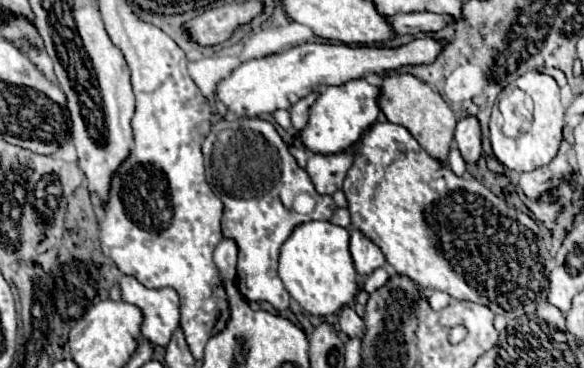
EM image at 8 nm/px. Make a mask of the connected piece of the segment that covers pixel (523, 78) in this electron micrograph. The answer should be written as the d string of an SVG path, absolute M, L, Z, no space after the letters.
M528 71L528 73L520 75L512 85L526 91L532 97L532 101L534 101L534 123L532 123L530 131L524 133L522 137L510 139L504 133L500 133L500 127L496 123L496 109L494 109L492 119L490 119L490 143L492 143L492 151L494 151L496 159L504 167L508 167L508 169L512 169L516 173L524 173L524 171L532 171L536 167L544 167L556 157L560 141L562 141L562 125L564 125L566 107L562 103L558 83L546 73Z

